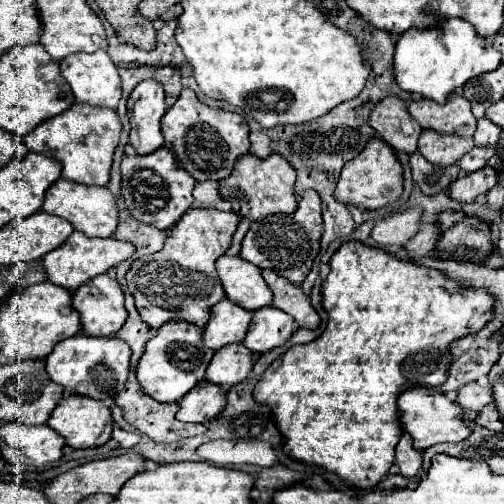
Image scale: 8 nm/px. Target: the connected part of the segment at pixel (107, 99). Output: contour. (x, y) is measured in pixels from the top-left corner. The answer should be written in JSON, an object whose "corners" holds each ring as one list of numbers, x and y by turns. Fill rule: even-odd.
{"corners":[[95,51,95,53,79,53,65,57,61,61,61,73,65,81,71,85,75,101,77,103,89,103,89,105,101,105,115,109,121,99,121,79,117,73,117,67,113,65,107,51]]}

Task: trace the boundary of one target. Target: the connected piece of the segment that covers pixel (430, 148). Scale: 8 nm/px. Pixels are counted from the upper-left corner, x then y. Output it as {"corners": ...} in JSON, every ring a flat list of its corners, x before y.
{"corners":[[423,131,419,137,419,153,435,165,453,165,467,151,473,149,473,139,463,139,457,135,445,135,437,131]]}

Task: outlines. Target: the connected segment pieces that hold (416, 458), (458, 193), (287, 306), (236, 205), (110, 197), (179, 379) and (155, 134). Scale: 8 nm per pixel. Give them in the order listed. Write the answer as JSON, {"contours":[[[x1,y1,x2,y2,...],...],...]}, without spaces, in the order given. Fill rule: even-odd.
{"contours":[[[409,433,401,435,401,441,395,449,395,463,399,465,399,473,403,477,415,477,417,471,421,469,421,451,417,451,413,447,413,441,409,437]],[[487,165,481,171,461,175,457,181,453,181,449,187,449,195,461,203,473,203,479,195,487,193,495,185,497,185,497,173]],[[267,269,263,271,263,279,267,281,267,285,273,289,273,305,279,307,281,311,289,313,299,327,307,327,307,329,317,329,321,325,321,317,317,315,317,311,311,307,309,297,301,291,301,287,293,285,291,281,287,281,285,277,277,275,275,271]],[[247,153,235,163,233,173,225,181,219,181,219,191,221,197,227,199,233,205,233,211,241,217,263,219,275,213,293,213,293,209,297,207,297,199,293,193,295,177,295,169,281,155,273,153,267,159,259,159]],[[63,177,47,189,43,211,67,219,77,231,85,233,87,237,111,237,119,223,117,197,107,187,83,185,83,183,75,183,71,179,63,179]],[[169,321,159,327,157,335,147,343,137,365,137,379,147,395,161,403,179,403,199,381,205,379,205,369,213,351,203,343,203,329,187,321]],[[155,79,141,81,131,93,127,101,127,109,129,109,129,121,131,121,129,137,135,151,139,155,147,155,159,149,165,143,159,129,161,117,167,111,163,85,157,83]]]}

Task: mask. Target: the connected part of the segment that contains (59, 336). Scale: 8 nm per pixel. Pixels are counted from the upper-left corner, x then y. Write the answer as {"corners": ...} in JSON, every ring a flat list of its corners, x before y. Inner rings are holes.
{"corners":[[49,281,27,287,23,293,9,297,5,307,17,321,17,325,11,325,7,335,3,335,5,345,1,347,1,353,9,361,45,359,59,341,81,333,81,319,79,313,71,307,71,293]]}

